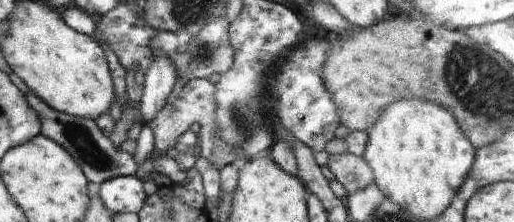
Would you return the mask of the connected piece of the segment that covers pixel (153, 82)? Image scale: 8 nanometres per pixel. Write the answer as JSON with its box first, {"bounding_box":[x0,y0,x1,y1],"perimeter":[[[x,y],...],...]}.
{"bounding_box":[139,55,178,125],"perimeter":[[[159,55],[144,73],[144,87],[139,99],[142,123],[149,125],[167,103],[167,98],[178,78],[175,63],[169,56]]]}

